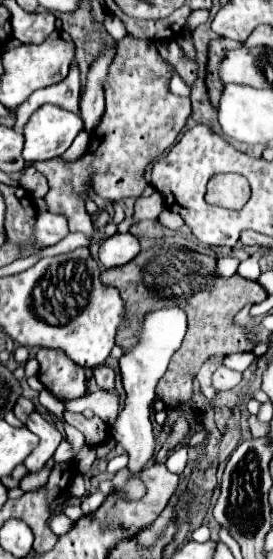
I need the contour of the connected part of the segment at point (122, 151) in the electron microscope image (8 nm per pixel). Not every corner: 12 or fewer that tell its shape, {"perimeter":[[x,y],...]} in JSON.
{"perimeter":[[125,36],[87,152],[33,164],[47,210],[93,236],[89,190],[137,198],[191,116],[173,66]]}

